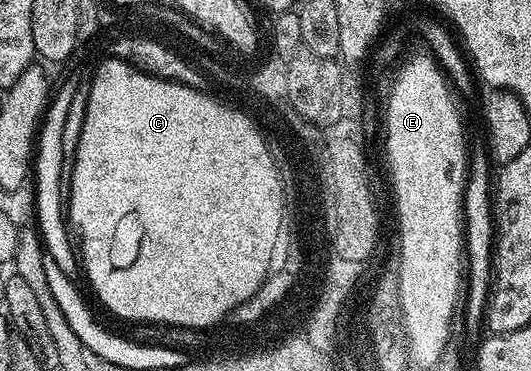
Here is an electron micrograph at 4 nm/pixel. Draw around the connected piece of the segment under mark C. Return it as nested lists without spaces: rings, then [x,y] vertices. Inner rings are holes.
[[[109,57],[97,71],[91,72],[92,84],[90,85],[90,97],[86,105],[86,117],[82,121],[82,133],[78,141],[78,149],[76,150],[76,160],[74,161],[74,169],[72,170],[72,186],[66,196],[66,211],[70,216],[71,226],[80,234],[80,243],[78,239],[78,251],[82,256],[82,271],[88,274],[88,283],[96,290],[96,295],[123,321],[139,321],[142,323],[173,323],[179,327],[194,327],[197,329],[205,329],[204,327],[212,327],[216,322],[227,320],[227,311],[234,309],[235,303],[240,303],[240,299],[244,299],[244,295],[252,295],[252,291],[256,291],[256,283],[260,283],[260,275],[264,275],[264,267],[268,267],[268,255],[272,255],[272,242],[276,239],[278,232],[285,226],[284,223],[284,197],[286,198],[286,190],[284,183],[280,177],[280,171],[276,166],[276,159],[272,155],[272,148],[269,140],[266,138],[265,132],[260,131],[252,124],[252,119],[248,115],[243,115],[242,110],[233,107],[231,111],[226,109],[228,103],[220,101],[217,103],[214,99],[207,99],[204,95],[197,91],[197,88],[187,87],[185,91],[176,91],[176,83],[172,83],[168,79],[155,79],[154,76],[146,74],[144,71],[136,73],[127,72],[128,65],[115,57]]]

